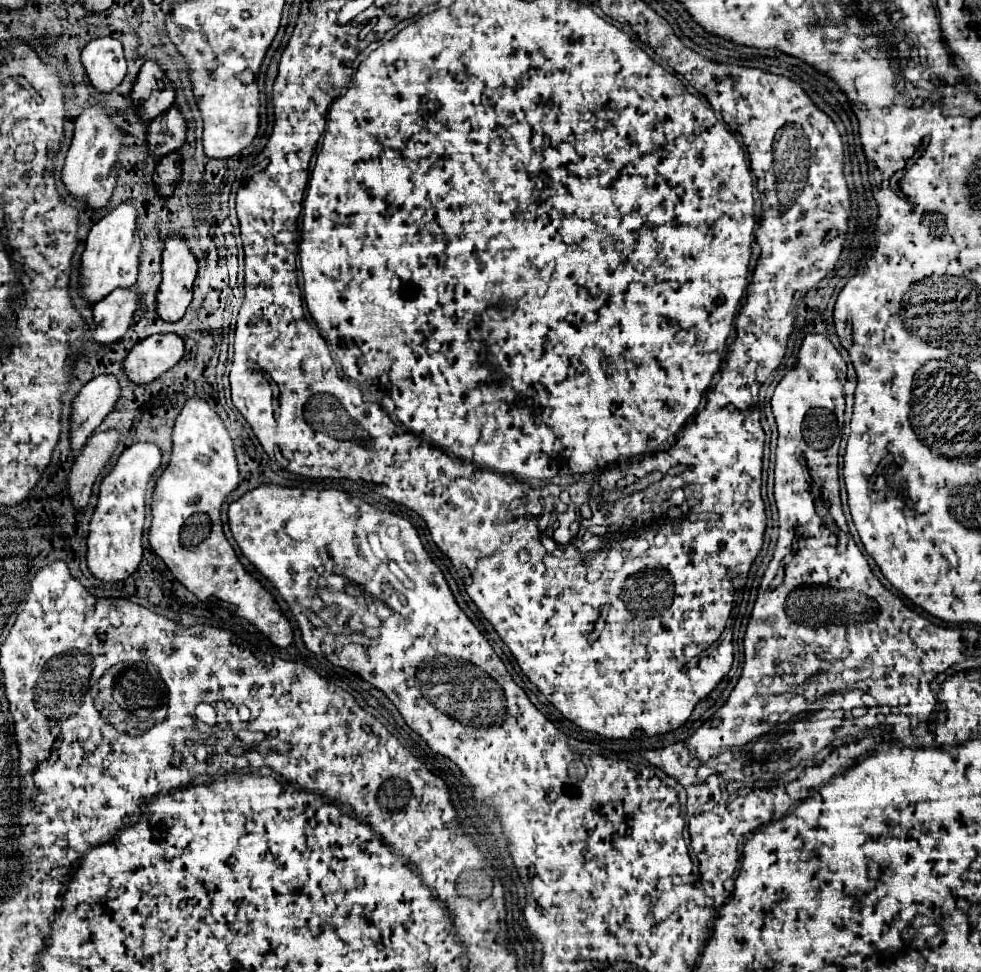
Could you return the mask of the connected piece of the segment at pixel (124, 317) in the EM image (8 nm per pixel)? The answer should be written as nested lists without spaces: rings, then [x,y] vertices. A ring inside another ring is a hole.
[[[134,288],[114,290],[104,300],[100,300],[92,308],[96,324],[92,340],[98,346],[108,346],[120,340],[132,324],[136,306],[138,306],[138,294],[134,292]]]

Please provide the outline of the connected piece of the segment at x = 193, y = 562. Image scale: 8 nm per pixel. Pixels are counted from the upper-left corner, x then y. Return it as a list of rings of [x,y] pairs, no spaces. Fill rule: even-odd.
[[[200,398],[186,400],[174,424],[172,456],[156,480],[152,494],[152,524],[148,540],[164,560],[172,576],[200,600],[218,598],[234,606],[234,612],[252,622],[276,646],[290,646],[294,634],[274,596],[246,572],[234,548],[226,540],[220,522],[224,498],[238,486],[238,464],[234,444],[220,416]]]

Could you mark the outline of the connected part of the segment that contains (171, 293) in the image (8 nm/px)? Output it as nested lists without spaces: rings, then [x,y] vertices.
[[[180,234],[166,240],[162,254],[162,282],[156,294],[156,312],[166,322],[178,322],[192,300],[198,262]]]

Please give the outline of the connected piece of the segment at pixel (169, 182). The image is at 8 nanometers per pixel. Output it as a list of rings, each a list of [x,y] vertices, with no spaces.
[[[172,152],[168,156],[164,156],[158,166],[156,166],[156,172],[154,172],[154,186],[156,186],[156,192],[166,198],[166,196],[172,196],[180,176],[182,176],[182,158],[178,152]]]

